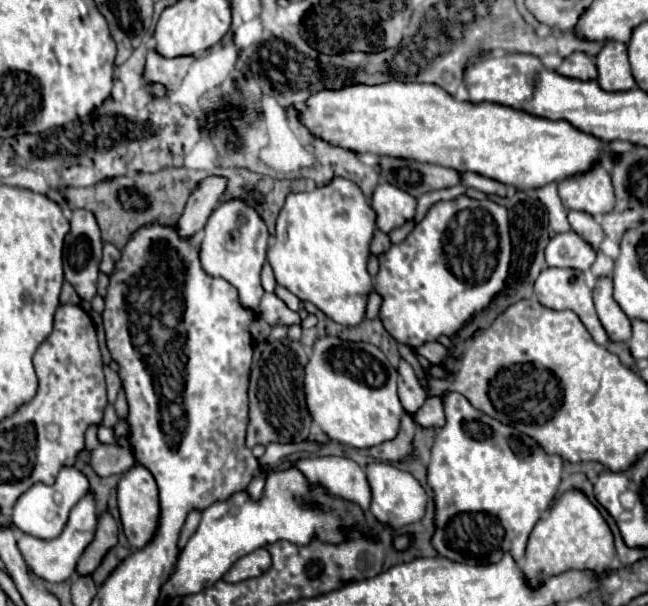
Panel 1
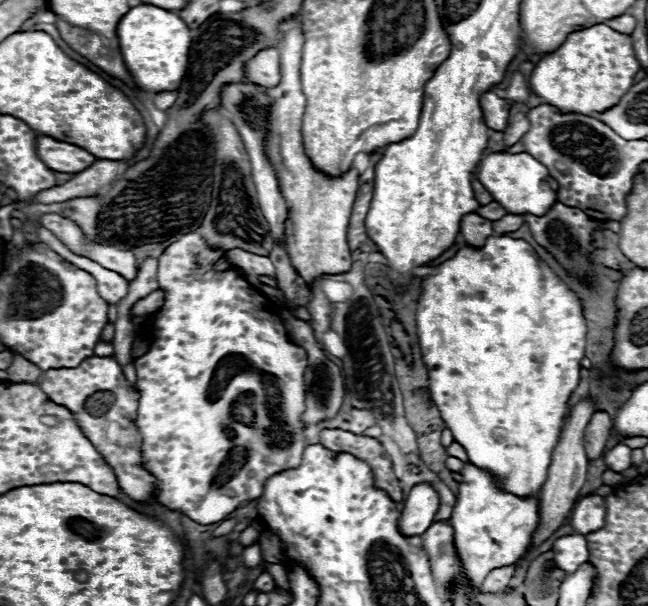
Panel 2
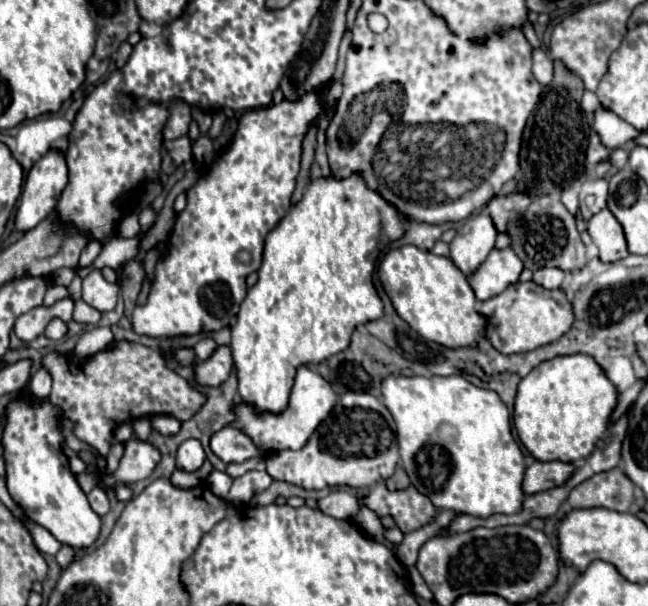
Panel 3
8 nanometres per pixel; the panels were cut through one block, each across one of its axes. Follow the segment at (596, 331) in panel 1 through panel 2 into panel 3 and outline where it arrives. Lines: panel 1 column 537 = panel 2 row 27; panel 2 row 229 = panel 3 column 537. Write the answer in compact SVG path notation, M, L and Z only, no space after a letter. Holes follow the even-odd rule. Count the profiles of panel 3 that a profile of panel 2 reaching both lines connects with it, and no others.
M514 282L502 294L482 302L478 310L490 320L486 338L502 354L520 354L552 344L562 338L574 322L572 302L568 300L566 292L562 288L546 290L534 282Z

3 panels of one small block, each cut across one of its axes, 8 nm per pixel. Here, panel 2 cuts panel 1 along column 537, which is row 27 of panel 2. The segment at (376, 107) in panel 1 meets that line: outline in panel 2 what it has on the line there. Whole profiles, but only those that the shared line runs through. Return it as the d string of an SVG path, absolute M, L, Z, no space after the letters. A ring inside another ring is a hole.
M140 4L130 8L120 18L116 34L120 40L120 52L124 64L142 90L162 92L180 88L180 82L188 68L188 50L192 42L190 28L182 22L182 18L164 8L152 4Z

